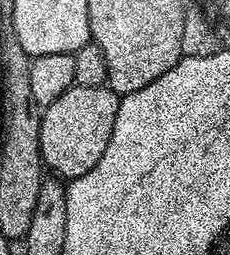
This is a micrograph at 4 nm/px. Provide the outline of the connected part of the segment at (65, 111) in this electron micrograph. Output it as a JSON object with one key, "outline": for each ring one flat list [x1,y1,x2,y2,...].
{"outline":[[74,84,55,100,55,104,44,107,39,114,39,144,44,169,54,170,58,174,54,175,61,180,87,176,87,172,103,160,103,152,107,152,111,132,115,132,115,116,119,116,120,103,121,98,108,84,95,88]]}

